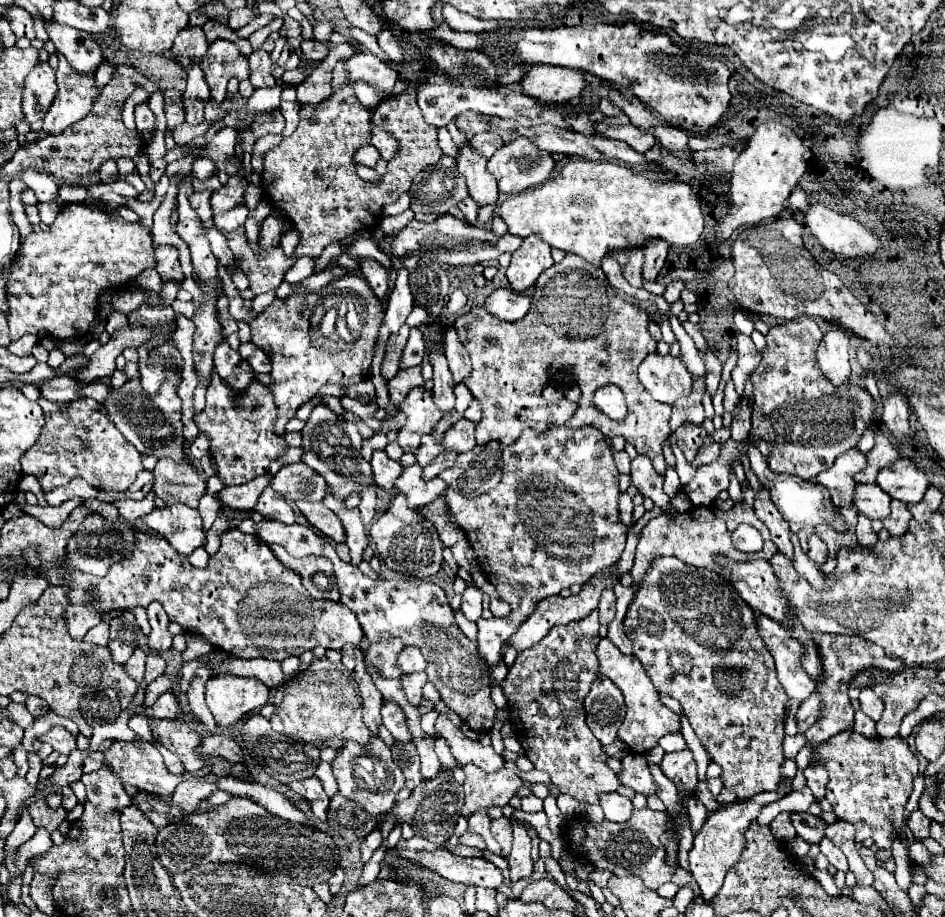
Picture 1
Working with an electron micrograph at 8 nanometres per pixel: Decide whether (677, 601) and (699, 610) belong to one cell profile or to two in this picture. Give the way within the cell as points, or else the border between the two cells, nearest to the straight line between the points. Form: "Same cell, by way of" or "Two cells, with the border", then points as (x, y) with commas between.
Same cell, by way of (687, 613)

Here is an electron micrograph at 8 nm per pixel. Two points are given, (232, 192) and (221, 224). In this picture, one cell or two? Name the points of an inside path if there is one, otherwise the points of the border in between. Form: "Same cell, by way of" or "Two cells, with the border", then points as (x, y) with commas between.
Two cells, with the border (214, 215), (229, 212), (230, 210), (236, 209), (238, 206), (244, 205)

